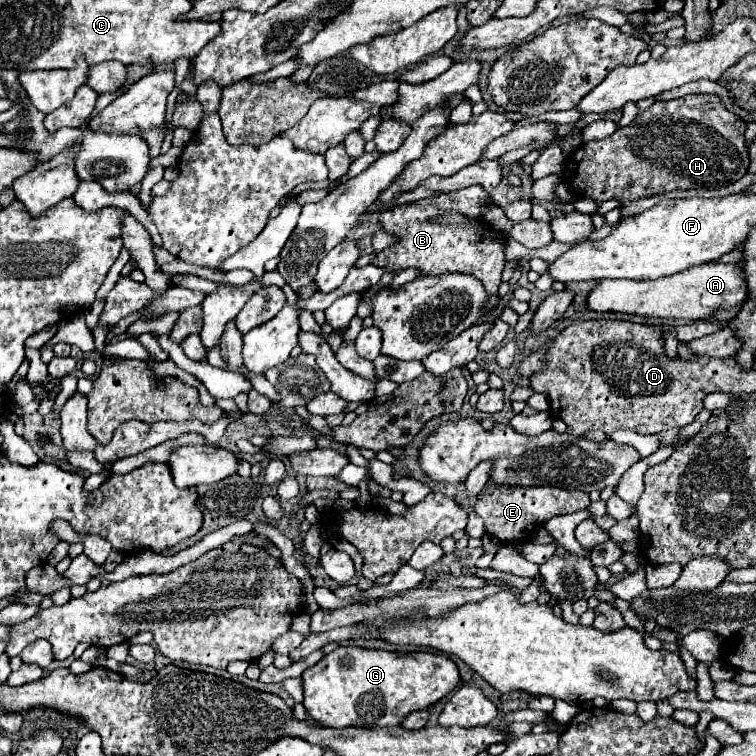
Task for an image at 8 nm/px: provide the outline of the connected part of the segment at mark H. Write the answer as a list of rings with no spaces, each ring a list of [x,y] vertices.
[[[716,93],[686,95],[674,101],[656,101],[650,109],[640,113],[628,127],[620,127],[606,139],[594,139],[574,149],[564,167],[564,183],[578,197],[590,197],[598,203],[618,199],[620,203],[638,201],[650,195],[668,193],[674,189],[718,189],[742,179],[748,171],[748,149],[744,145],[746,121],[728,111]]]

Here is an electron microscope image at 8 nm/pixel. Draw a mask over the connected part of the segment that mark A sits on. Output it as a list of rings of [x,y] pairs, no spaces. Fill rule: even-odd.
[[[706,263],[690,267],[670,277],[660,277],[652,281],[632,281],[632,279],[604,279],[586,297],[586,307],[596,313],[628,313],[640,317],[660,317],[660,319],[710,319],[718,309],[728,309],[732,305],[742,305],[748,297],[748,287],[744,283],[744,273],[736,265]]]

